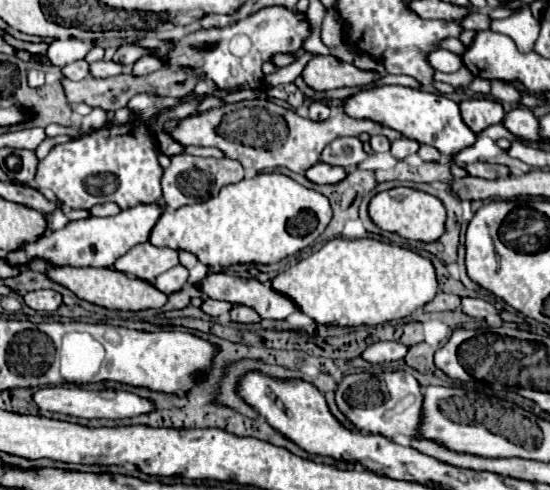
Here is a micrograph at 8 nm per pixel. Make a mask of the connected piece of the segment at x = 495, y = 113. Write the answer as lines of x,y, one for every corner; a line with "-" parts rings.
467,98
459,104
459,108
461,108
463,122
475,134
483,132
493,124
499,124
505,116
503,106
497,100
487,100
487,98

